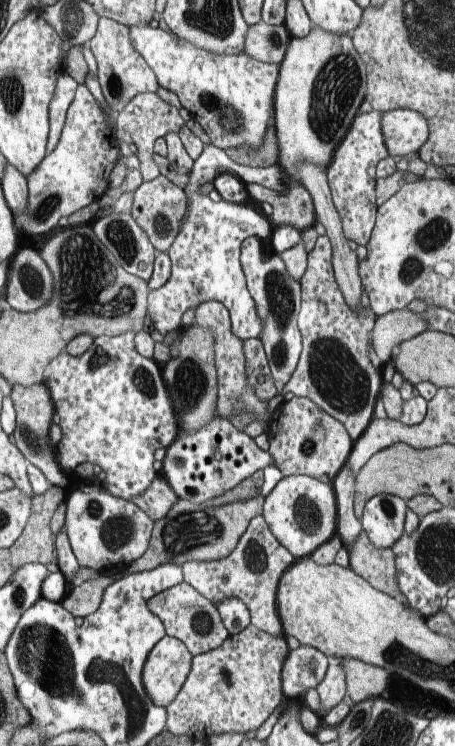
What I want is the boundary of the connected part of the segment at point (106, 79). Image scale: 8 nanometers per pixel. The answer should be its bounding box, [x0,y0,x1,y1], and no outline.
[88,17,158,113]

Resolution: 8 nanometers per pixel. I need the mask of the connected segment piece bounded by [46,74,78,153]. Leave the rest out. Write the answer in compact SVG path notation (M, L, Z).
M61 74L56 81L56 90L50 101L50 130L46 152L51 153L58 144L63 131L69 106L72 104L78 84L67 74Z

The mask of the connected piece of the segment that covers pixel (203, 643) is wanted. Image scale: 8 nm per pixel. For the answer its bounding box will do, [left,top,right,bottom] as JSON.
[148,582,231,657]

